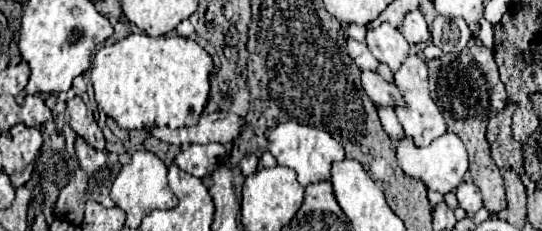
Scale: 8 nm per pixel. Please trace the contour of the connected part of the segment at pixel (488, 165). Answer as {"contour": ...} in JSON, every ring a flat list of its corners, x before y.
{"contour":[[472,38,466,50,462,50,462,54,444,54,440,58,434,58,428,62,428,68,430,68,430,94,448,124,448,132,460,136,460,140,468,148,470,168,466,172,466,180,474,182,482,190,484,206,496,214,506,208,506,196,500,170,490,158,490,146,484,136,490,114,490,92,492,86,500,82,492,50,486,48,478,38]]}

